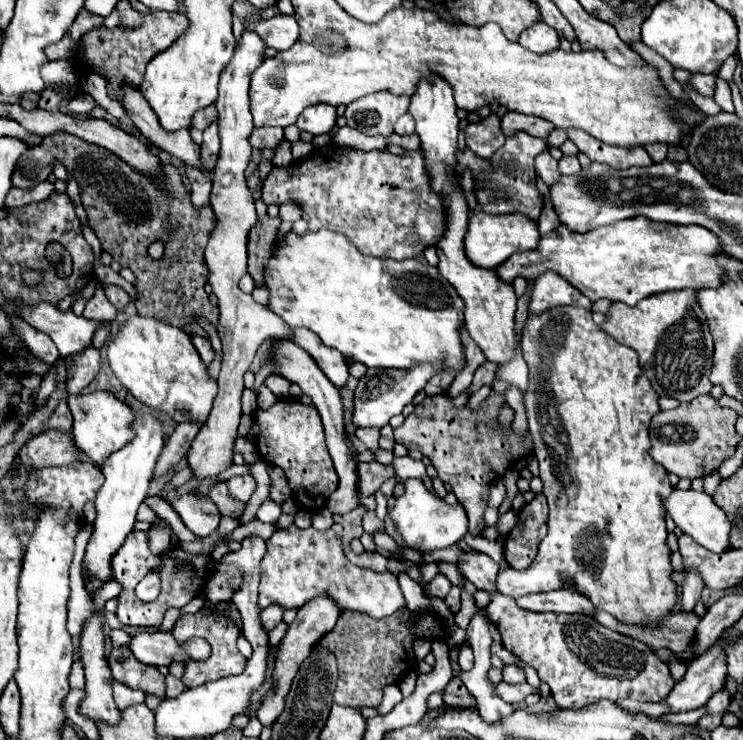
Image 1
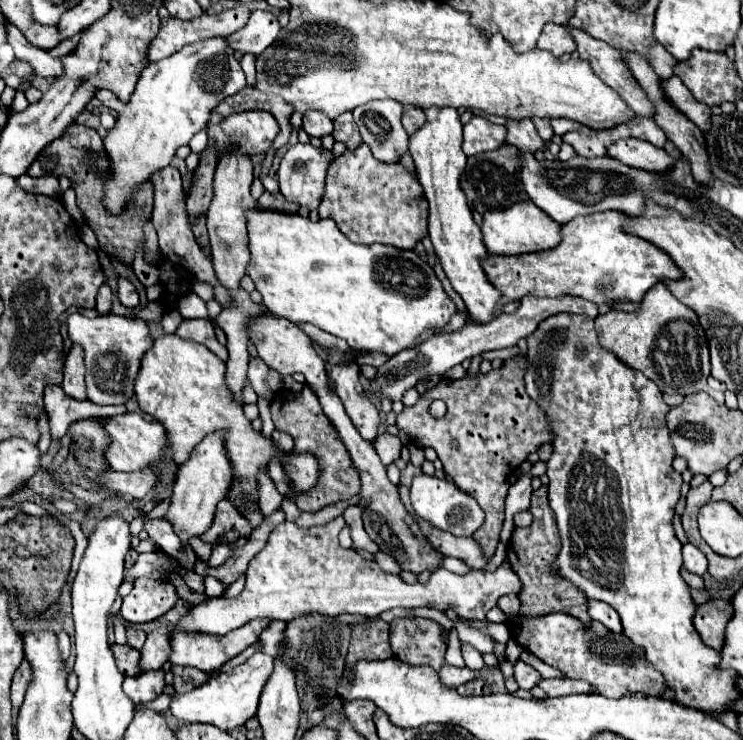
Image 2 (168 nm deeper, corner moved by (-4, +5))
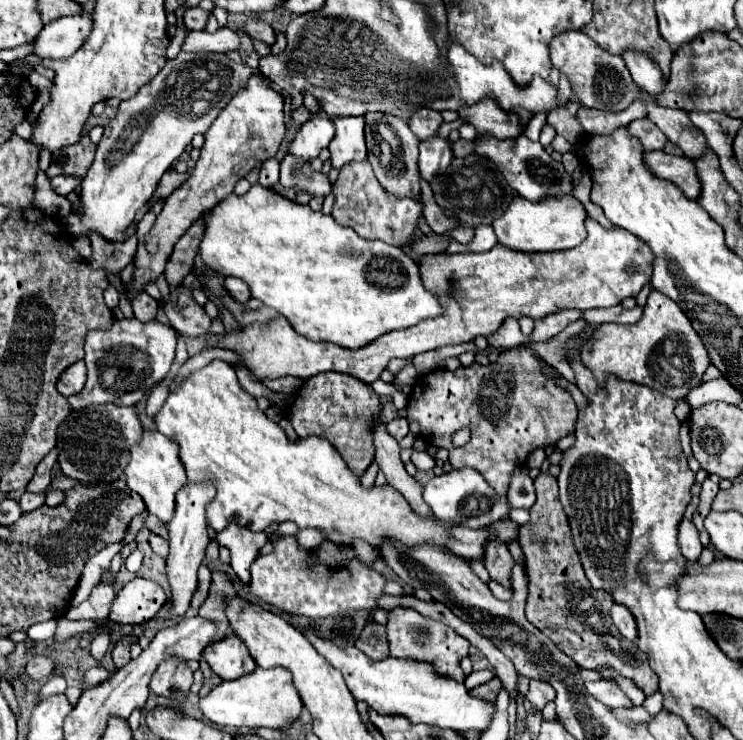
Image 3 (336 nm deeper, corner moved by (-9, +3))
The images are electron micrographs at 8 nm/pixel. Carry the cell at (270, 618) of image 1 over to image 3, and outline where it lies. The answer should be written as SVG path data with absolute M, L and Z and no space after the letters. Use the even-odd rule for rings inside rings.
M228 635L226 639L214 643L204 651L202 657L222 679L236 679L256 669L256 663L250 657L246 645L236 635Z

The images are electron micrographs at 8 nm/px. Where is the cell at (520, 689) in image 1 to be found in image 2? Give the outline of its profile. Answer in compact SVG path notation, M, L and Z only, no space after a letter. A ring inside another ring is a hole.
M539 679L537 683L547 697L561 697L561 695L573 695L573 693L589 693L591 685L587 681L577 681L577 679Z

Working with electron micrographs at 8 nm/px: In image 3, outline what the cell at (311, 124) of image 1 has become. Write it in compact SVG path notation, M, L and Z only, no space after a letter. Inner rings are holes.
M314 115L310 121L306 121L298 129L298 133L290 141L286 153L310 163L312 159L316 159L320 155L320 151L324 147L328 147L332 137L334 137L332 121L324 115Z

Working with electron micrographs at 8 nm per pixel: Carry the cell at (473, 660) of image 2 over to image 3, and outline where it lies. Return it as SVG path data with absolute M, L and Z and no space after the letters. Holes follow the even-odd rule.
M396 607L388 611L388 623L386 623L386 633L388 633L388 645L390 645L390 657L400 657L400 659L414 659L422 663L434 665L435 671L441 676L449 676L458 682L464 682L464 675L460 661L468 657L470 643L462 635L458 635L452 627L444 623L430 621L430 629L426 629L426 617L416 613L414 609L404 609Z

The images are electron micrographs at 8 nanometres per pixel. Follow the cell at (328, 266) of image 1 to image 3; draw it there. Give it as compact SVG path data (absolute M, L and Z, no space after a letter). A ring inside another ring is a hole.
M260 183L252 185L244 195L230 193L224 201L212 207L204 229L198 255L206 269L214 275L242 279L250 287L252 297L260 299L266 307L276 309L288 319L296 333L306 335L310 341L362 341L336 343L348 349L358 349L388 331L406 329L426 317L442 313L438 299L422 287L416 261L400 247L362 239L354 229L338 225L332 215L312 211L308 205L298 205L272 193L272 189L262 187Z

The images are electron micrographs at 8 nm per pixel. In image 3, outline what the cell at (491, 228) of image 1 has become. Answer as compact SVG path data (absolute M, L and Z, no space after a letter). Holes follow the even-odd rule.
M516 197L500 219L492 223L498 243L516 251L562 251L572 249L584 241L586 209L574 197L544 197L544 201L524 201Z

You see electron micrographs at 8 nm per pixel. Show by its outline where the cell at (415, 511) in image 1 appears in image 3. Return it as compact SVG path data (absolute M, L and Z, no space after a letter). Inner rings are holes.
M454 469L450 473L442 473L438 477L432 477L428 481L428 485L424 487L424 501L430 505L432 513L442 519L442 521L450 521L450 523L460 523L466 525L470 529L480 529L486 527L502 517L508 515L510 511L510 503L506 497L498 497L496 491L488 485L488 481L484 479L484 475L476 469Z

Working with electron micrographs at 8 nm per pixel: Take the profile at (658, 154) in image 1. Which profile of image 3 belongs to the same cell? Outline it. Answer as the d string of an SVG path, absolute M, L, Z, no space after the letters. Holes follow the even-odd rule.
M636 119L636 121L632 121L628 125L628 131L630 131L630 135L634 135L634 137L638 137L642 141L642 145L644 145L646 151L658 151L666 143L664 133L652 121L648 121L648 119Z

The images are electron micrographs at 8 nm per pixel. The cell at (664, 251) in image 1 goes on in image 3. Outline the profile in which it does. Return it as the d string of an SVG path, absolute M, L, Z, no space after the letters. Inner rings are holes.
M586 219L586 231L588 237L572 249L566 251L556 251L556 253L512 253L512 249L504 249L504 245L498 243L486 253L440 253L440 255L424 255L422 261L418 263L420 267L420 277L424 281L424 287L432 291L432 295L438 297L442 313L440 317L430 317L420 321L414 327L408 329L398 329L396 333L384 333L380 341L372 341L372 345L364 345L364 349L344 349L334 343L314 343L302 335L298 335L284 317L276 317L276 321L268 321L268 325L248 325L244 329L232 331L232 333L222 333L222 335L212 335L208 339L210 347L222 347L230 349L240 355L240 365L248 369L252 379L256 381L266 381L266 379L280 379L286 375L308 379L312 375L324 373L324 371L340 371L352 377L358 377L364 383L372 383L380 377L380 373L388 367L388 361L394 357L408 359L418 353L426 353L444 345L456 345L456 343L466 343L474 341L478 335L490 335L496 331L506 317L530 317L534 321L544 319L556 311L562 309L600 309L600 307L614 307L622 299L630 295L638 295L644 283L650 281L652 277L652 251L644 241L634 237L632 233L624 229L614 229L608 231L604 229L598 221ZM444 277L448 279L450 291L444 291Z

